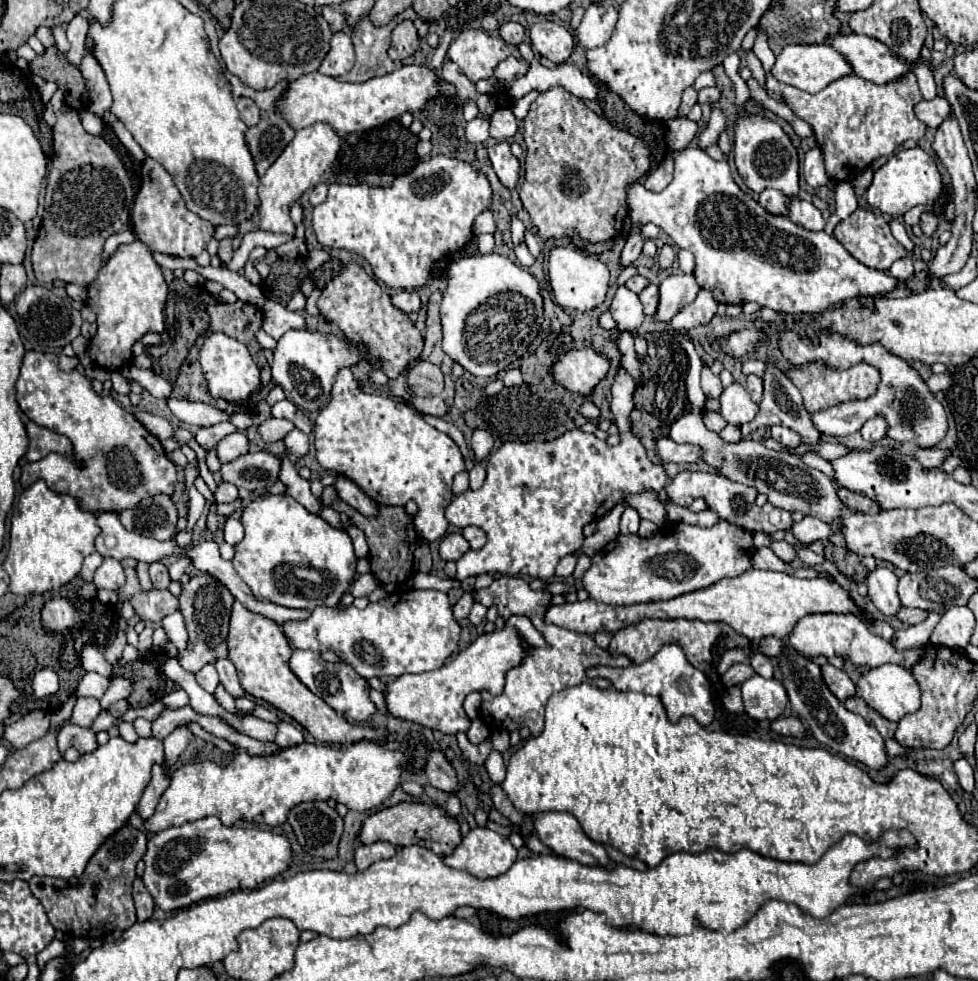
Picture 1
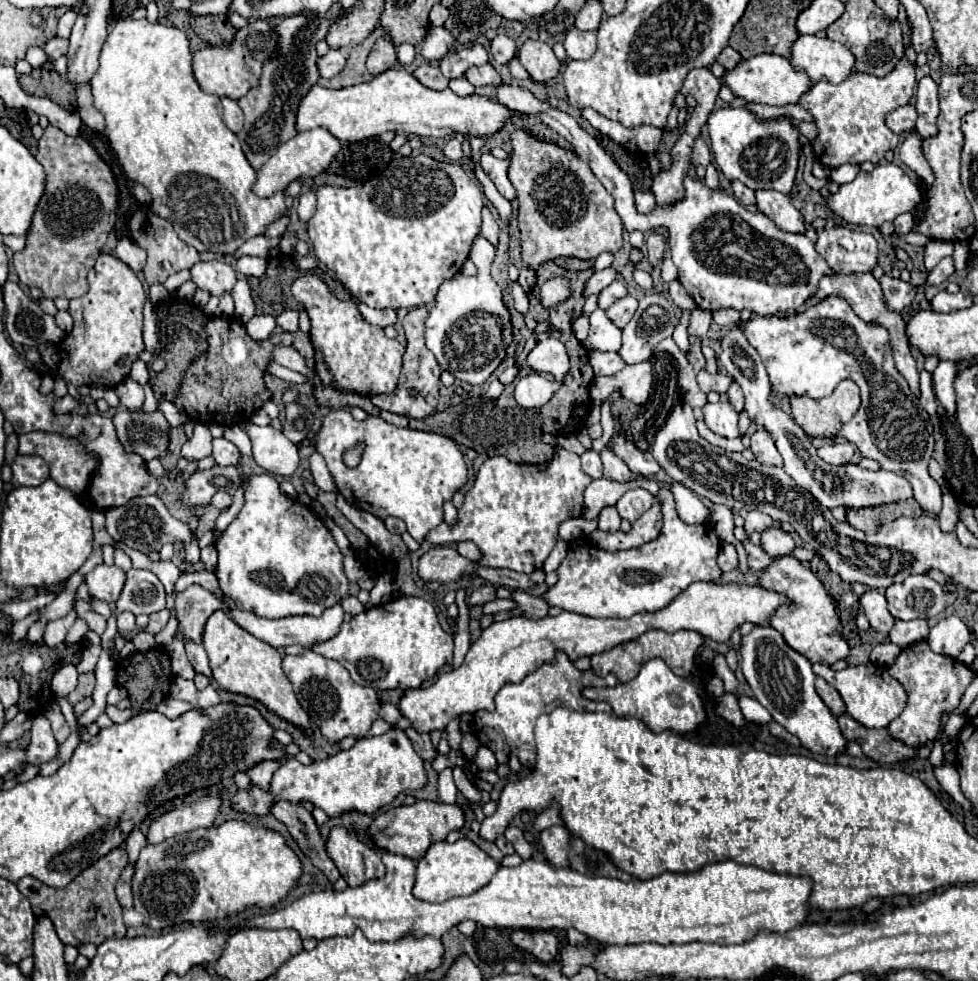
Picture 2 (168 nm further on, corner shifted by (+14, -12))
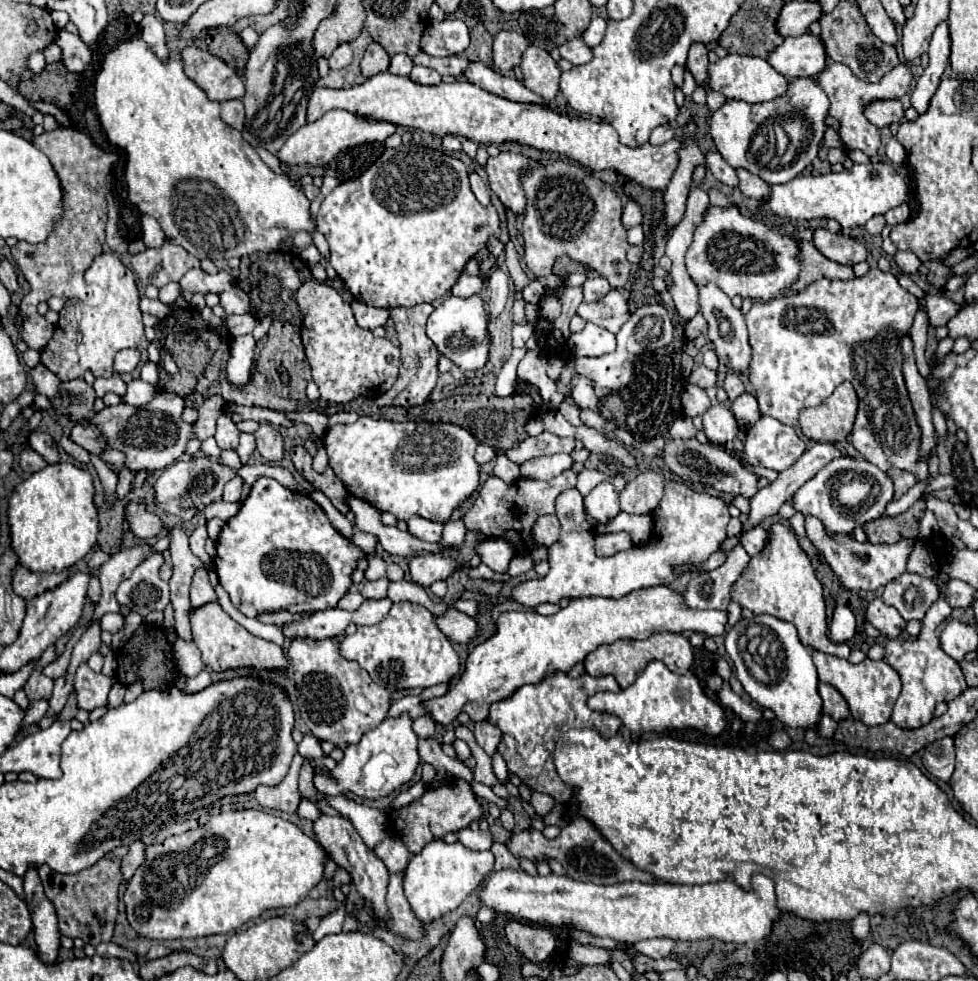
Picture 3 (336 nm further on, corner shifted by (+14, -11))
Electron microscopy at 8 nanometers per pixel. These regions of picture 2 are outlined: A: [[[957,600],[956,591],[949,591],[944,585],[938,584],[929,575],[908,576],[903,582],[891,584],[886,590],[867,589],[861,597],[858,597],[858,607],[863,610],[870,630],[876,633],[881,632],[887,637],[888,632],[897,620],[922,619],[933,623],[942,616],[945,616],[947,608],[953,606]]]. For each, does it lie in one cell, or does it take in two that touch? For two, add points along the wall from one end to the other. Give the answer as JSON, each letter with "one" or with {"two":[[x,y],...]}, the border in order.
{"A":{"two":[[884,591],[887,609],[895,618]]}}

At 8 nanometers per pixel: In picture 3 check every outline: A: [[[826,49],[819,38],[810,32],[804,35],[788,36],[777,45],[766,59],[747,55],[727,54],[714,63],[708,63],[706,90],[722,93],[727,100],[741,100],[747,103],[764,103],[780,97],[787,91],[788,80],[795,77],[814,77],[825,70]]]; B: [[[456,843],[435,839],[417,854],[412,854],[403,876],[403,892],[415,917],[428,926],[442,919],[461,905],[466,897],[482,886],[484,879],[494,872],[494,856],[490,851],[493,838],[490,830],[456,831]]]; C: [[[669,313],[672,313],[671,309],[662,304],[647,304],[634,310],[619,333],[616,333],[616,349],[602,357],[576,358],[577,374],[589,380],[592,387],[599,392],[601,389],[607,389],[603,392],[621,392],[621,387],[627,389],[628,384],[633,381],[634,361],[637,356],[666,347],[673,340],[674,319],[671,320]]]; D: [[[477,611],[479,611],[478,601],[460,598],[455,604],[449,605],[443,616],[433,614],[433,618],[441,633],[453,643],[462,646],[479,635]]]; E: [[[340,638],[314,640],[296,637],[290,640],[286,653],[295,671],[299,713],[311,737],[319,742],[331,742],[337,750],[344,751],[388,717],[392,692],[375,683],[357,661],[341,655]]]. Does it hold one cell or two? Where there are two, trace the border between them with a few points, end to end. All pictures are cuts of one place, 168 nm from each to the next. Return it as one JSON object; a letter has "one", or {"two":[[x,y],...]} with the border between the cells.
{"A":{"two":[[766,59],[776,70],[787,80]]},"B":{"two":[[457,841],[470,850],[489,850]]},"C":"one","D":{"two":[[454,604],[455,607],[476,618]]},"E":"one"}

